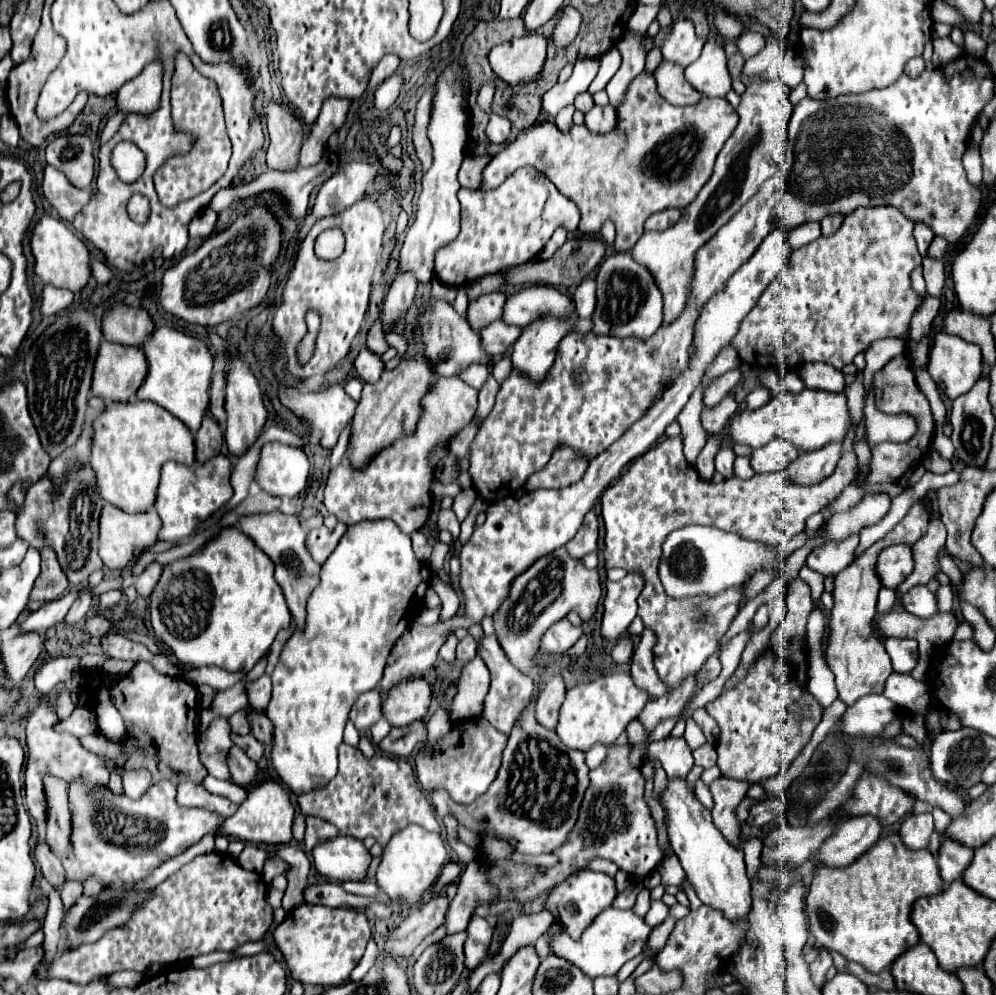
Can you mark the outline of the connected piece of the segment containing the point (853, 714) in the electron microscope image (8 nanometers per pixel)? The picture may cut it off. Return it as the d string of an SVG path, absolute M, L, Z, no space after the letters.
M865 695L839 717L837 727L851 737L877 737L895 717L895 705L883 695Z

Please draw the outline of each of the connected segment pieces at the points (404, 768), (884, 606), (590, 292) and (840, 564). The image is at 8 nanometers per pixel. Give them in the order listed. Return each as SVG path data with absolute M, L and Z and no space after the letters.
M349 745L339 747L339 773L325 789L307 793L299 797L299 807L305 817L319 817L339 829L341 835L355 837L363 841L365 837L375 837L377 843L385 847L389 839L415 823L427 831L441 833L441 825L433 813L431 803L419 791L415 773L405 759L389 759L377 753L373 759L365 759L359 749Z
M881 587L881 589L879 589L879 605L877 605L877 611L879 611L879 613L889 611L889 609L895 605L895 601L897 601L895 591L891 591L891 589L887 589L887 587Z
M585 279L577 291L575 291L575 305L577 305L577 315L581 319L591 317L593 309L595 309L595 281L593 279Z
M849 537L849 541L841 541L841 545L825 545L825 549L817 549L817 553L811 553L811 557L807 557L807 563L811 563L813 571L835 575L855 559L853 551L857 549L857 543L859 537Z

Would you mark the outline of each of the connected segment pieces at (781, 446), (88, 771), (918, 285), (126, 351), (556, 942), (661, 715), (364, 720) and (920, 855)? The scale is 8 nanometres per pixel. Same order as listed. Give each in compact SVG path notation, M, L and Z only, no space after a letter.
M771 441L761 449L753 449L751 467L755 473L771 473L771 471L787 471L793 457L797 457L799 449L789 445L787 441Z
M41 703L27 719L27 761L25 761L25 803L29 807L29 813L35 821L45 819L45 791L41 773L57 773L57 777L63 777L71 781L73 777L85 777L85 781L97 781L97 785L109 783L111 767L105 759L97 757L95 753L87 751L79 739L71 733L59 733L55 731L55 725L59 723L55 703Z
M922 266L916 267L910 276L912 289L921 297L927 296L925 280L922 273Z
M103 341L99 347L97 361L95 361L91 393L105 401L131 401L137 389L143 385L147 371L149 371L149 365L147 365L145 353L139 347L125 347L119 343Z
M609 907L603 913L599 913L599 917L595 917L595 921L583 931L581 939L575 941L567 933L553 937L551 951L557 953L559 957L565 957L579 969L583 969L583 973L587 973L589 977L615 975L629 959L643 953L649 933L651 933L651 927L645 923L643 917L635 915L631 909L623 911L623 909Z
M695 675L689 677L689 681L685 681L685 685L681 685L681 689L655 697L651 703L647 703L637 719L651 733L663 719L671 719L671 717L679 715L681 707L693 695L693 691L695 691Z
M373 689L357 697L349 713L349 719L353 721L357 731L369 731L369 727L381 719L381 703L383 699L379 695L379 689Z
M887 835L847 867L817 869L805 899L809 931L823 947L861 963L871 973L881 973L921 941L911 923L913 903L943 889L937 859L927 849L907 851L897 835Z

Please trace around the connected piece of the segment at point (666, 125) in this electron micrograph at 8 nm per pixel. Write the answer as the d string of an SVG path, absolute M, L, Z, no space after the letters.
M643 71L639 73L625 91L621 105L617 107L617 125L607 133L591 133L585 125L571 125L567 133L563 133L553 121L541 121L529 125L525 131L517 135L513 143L509 143L503 151L491 157L491 161L483 169L481 191L489 191L499 187L515 169L519 167L535 167L545 177L553 181L553 185L571 199L579 211L581 221L577 231L581 235L599 235L601 225L611 219L617 229L615 251L631 251L637 239L643 235L643 223L649 215L663 209L685 209L689 201L697 197L701 187L709 181L715 165L715 157L721 151L723 143L729 139L733 129L737 127L737 113L723 97L703 97L699 103L689 107L675 107L661 101L657 87L653 85L653 75Z

